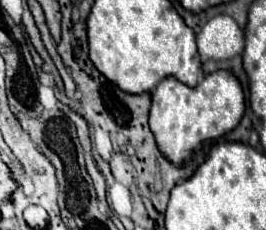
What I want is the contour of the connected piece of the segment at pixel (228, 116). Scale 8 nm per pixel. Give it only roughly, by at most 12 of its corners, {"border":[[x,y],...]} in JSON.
{"border":[[218,69],[188,87],[164,77],[150,129],[184,163],[206,139],[232,131],[244,91]]}

